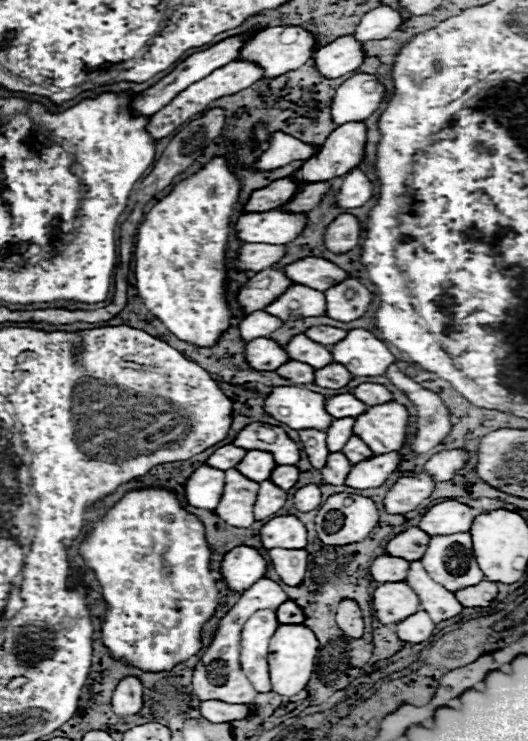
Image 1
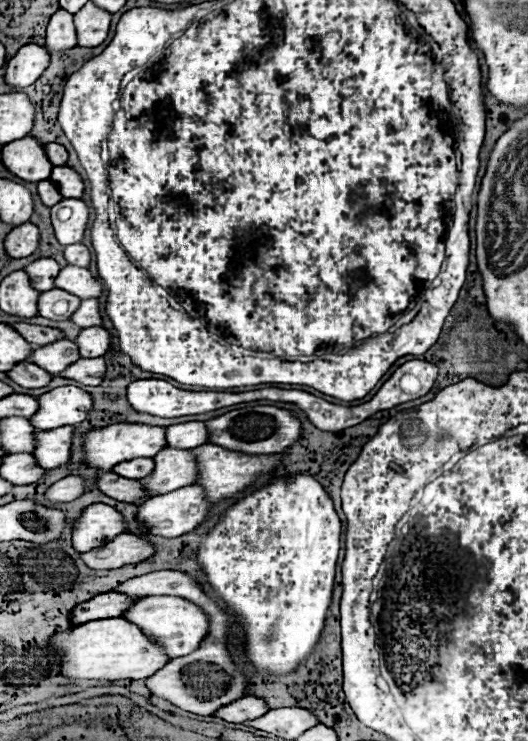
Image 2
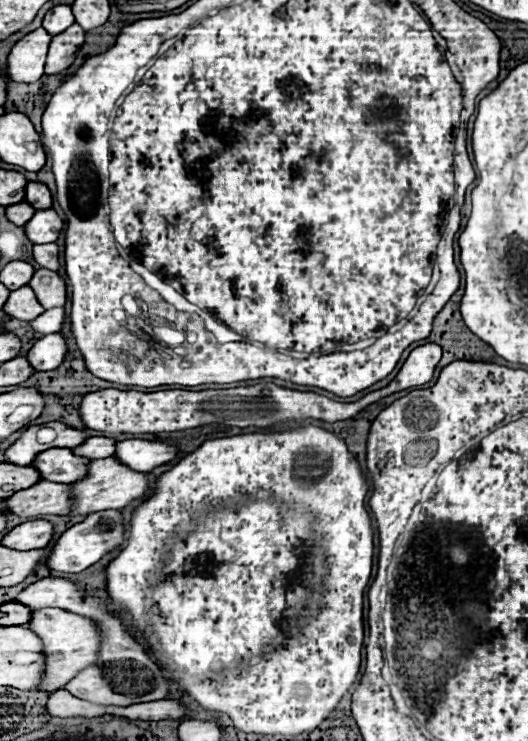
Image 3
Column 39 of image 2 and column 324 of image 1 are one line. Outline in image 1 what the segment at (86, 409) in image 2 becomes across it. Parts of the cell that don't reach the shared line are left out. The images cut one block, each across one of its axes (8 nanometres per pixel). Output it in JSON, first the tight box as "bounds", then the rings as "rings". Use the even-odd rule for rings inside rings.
{"bounds":[264,386,332,430],"rings":[[[280,386],[272,390],[264,400],[264,410],[274,420],[290,426],[292,430],[326,430],[332,422],[330,414],[324,410],[326,396],[298,388],[298,386]]]}

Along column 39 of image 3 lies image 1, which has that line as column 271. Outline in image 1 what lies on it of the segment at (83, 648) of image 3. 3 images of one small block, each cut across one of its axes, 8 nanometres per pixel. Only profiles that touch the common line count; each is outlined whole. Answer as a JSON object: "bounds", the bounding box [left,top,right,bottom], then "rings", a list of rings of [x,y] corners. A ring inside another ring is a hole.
{"bounds":[240,610,278,692],"rings":[[[258,610],[246,620],[240,640],[240,666],[250,684],[258,692],[270,692],[270,674],[268,674],[268,644],[270,636],[278,628],[274,610]]]}

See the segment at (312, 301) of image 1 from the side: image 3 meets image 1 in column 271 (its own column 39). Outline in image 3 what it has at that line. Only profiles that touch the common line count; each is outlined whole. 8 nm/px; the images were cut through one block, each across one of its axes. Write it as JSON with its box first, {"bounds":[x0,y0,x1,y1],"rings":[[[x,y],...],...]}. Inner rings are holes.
{"bounds":[2,286,44,320],"rings":[[[22,286],[14,292],[10,292],[8,300],[6,300],[6,306],[2,308],[8,316],[12,318],[18,318],[18,320],[34,320],[36,316],[40,316],[44,312],[44,308],[38,304],[34,292],[30,290],[30,286]]]}

